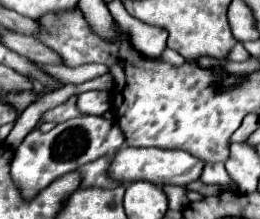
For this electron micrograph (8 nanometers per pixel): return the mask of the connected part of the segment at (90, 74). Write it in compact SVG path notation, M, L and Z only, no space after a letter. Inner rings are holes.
M35 62L35 64L48 75L62 81L64 85L80 85L84 81L90 81L90 79L106 73L104 65L82 65L82 67L76 67L76 69L70 69L70 67L64 67L64 65L54 67L54 65L44 65L44 63Z

